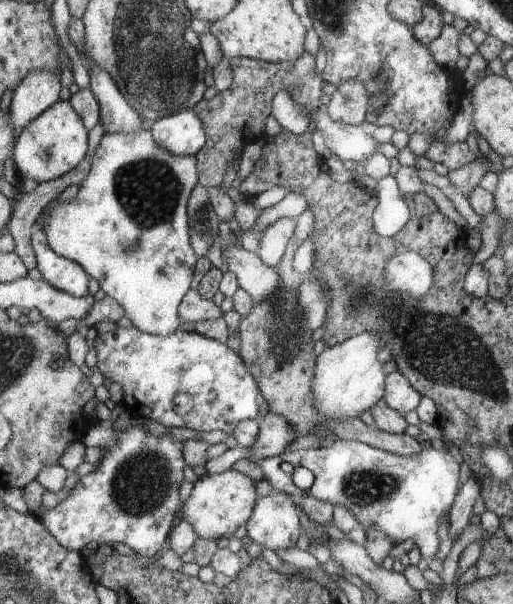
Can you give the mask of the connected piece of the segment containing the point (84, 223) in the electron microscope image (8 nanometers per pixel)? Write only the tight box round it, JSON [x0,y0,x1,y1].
[42,129,199,335]

